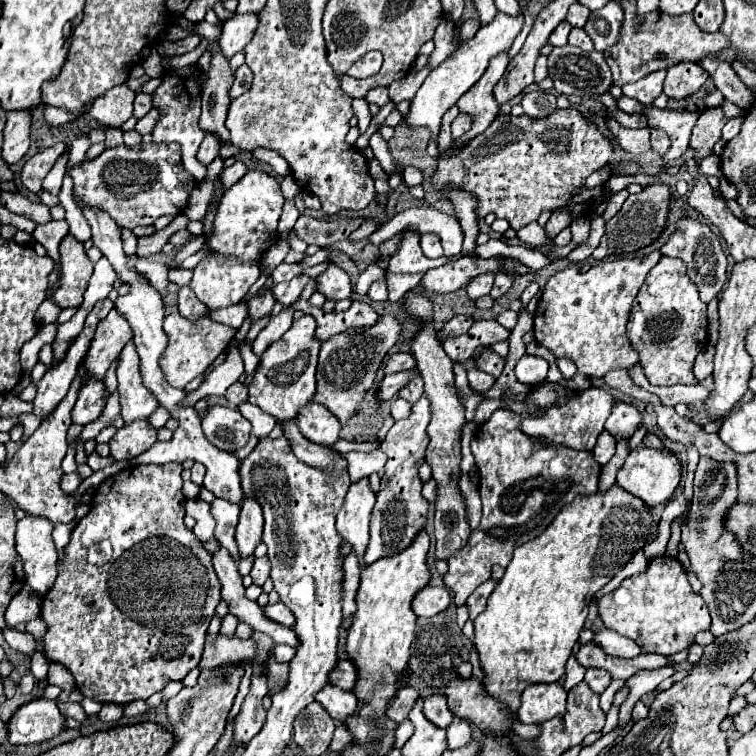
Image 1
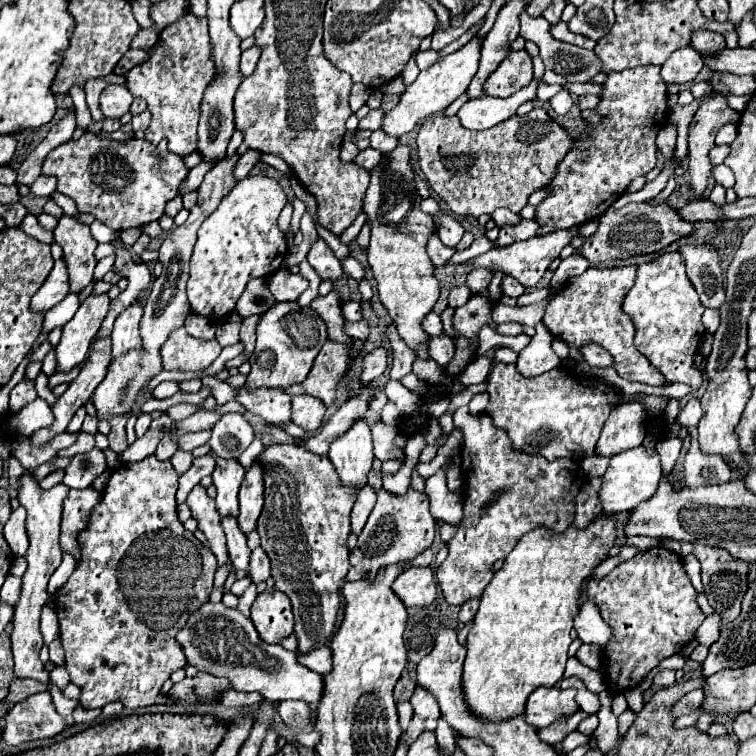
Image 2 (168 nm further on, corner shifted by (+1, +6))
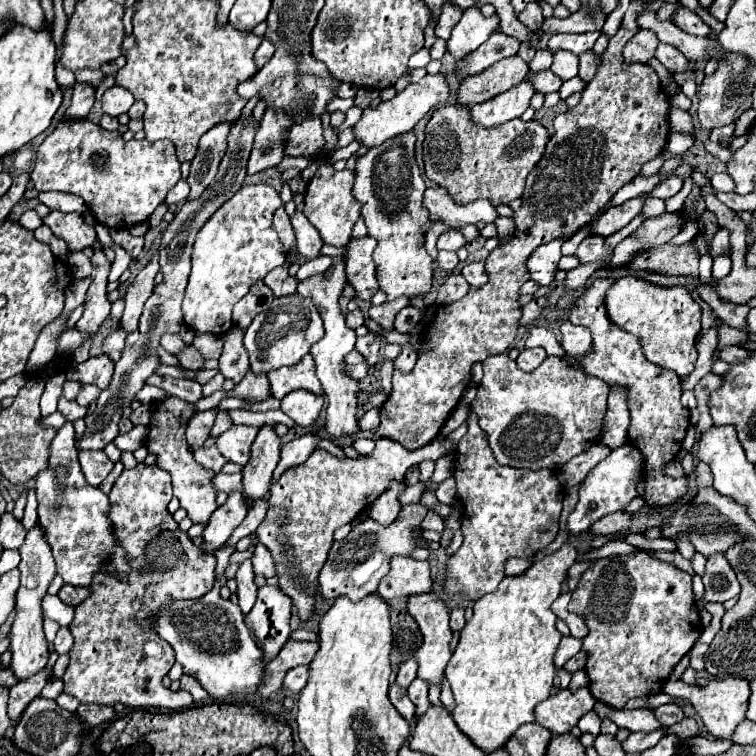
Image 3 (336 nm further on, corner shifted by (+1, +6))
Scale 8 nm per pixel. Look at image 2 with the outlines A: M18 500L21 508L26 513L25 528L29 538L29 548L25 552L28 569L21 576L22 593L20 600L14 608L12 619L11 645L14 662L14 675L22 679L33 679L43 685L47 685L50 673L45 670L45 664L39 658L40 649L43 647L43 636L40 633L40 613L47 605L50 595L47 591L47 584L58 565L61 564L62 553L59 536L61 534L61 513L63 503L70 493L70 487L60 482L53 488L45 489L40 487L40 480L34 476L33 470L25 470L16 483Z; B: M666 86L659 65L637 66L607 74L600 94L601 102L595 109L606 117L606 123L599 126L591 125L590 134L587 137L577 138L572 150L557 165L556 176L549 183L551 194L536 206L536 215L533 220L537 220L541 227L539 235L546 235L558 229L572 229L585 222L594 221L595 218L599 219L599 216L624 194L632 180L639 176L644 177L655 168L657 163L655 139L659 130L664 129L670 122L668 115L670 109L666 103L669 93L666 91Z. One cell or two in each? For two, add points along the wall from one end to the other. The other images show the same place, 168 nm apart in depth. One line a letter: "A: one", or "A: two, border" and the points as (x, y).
A: one
B: one

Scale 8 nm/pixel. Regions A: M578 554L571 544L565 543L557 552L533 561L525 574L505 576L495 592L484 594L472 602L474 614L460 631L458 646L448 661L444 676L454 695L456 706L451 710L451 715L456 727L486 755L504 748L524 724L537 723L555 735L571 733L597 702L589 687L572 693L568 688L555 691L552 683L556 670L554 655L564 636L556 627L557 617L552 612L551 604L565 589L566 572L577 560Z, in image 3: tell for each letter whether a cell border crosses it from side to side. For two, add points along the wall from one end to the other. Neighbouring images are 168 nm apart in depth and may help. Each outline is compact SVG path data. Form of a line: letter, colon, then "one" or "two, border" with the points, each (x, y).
A: two, border (555, 691), (534, 707), (533, 711), (536, 722)

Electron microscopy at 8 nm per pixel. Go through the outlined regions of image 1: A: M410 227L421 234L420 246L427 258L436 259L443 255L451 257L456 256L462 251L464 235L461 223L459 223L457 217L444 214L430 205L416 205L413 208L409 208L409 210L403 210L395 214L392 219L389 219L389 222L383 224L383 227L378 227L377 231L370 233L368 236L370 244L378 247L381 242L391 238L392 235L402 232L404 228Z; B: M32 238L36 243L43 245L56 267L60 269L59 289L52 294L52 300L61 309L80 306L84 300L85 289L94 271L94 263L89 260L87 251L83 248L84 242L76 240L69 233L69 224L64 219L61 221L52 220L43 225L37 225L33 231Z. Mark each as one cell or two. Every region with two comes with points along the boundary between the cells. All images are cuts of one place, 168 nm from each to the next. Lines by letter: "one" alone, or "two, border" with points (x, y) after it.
A: two, border (421, 234), (426, 232), (434, 233), (439, 238), (444, 254)
B: two, border (70, 233), (60, 241), (57, 248), (59, 267)

